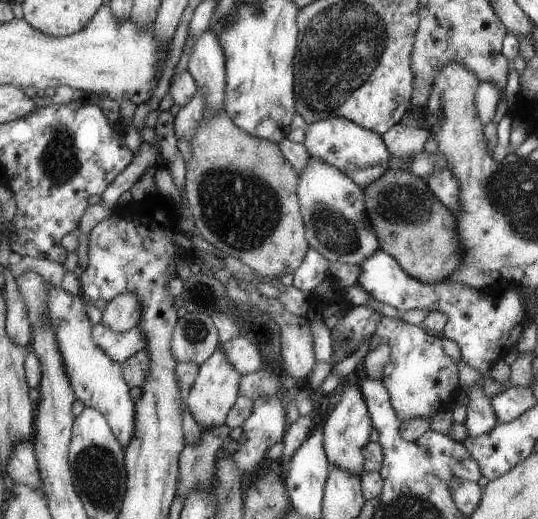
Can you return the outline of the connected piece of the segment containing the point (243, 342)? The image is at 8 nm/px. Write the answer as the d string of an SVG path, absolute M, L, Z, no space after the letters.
M245 337L228 339L219 344L219 349L225 351L228 361L240 375L249 374L261 366L258 348Z

